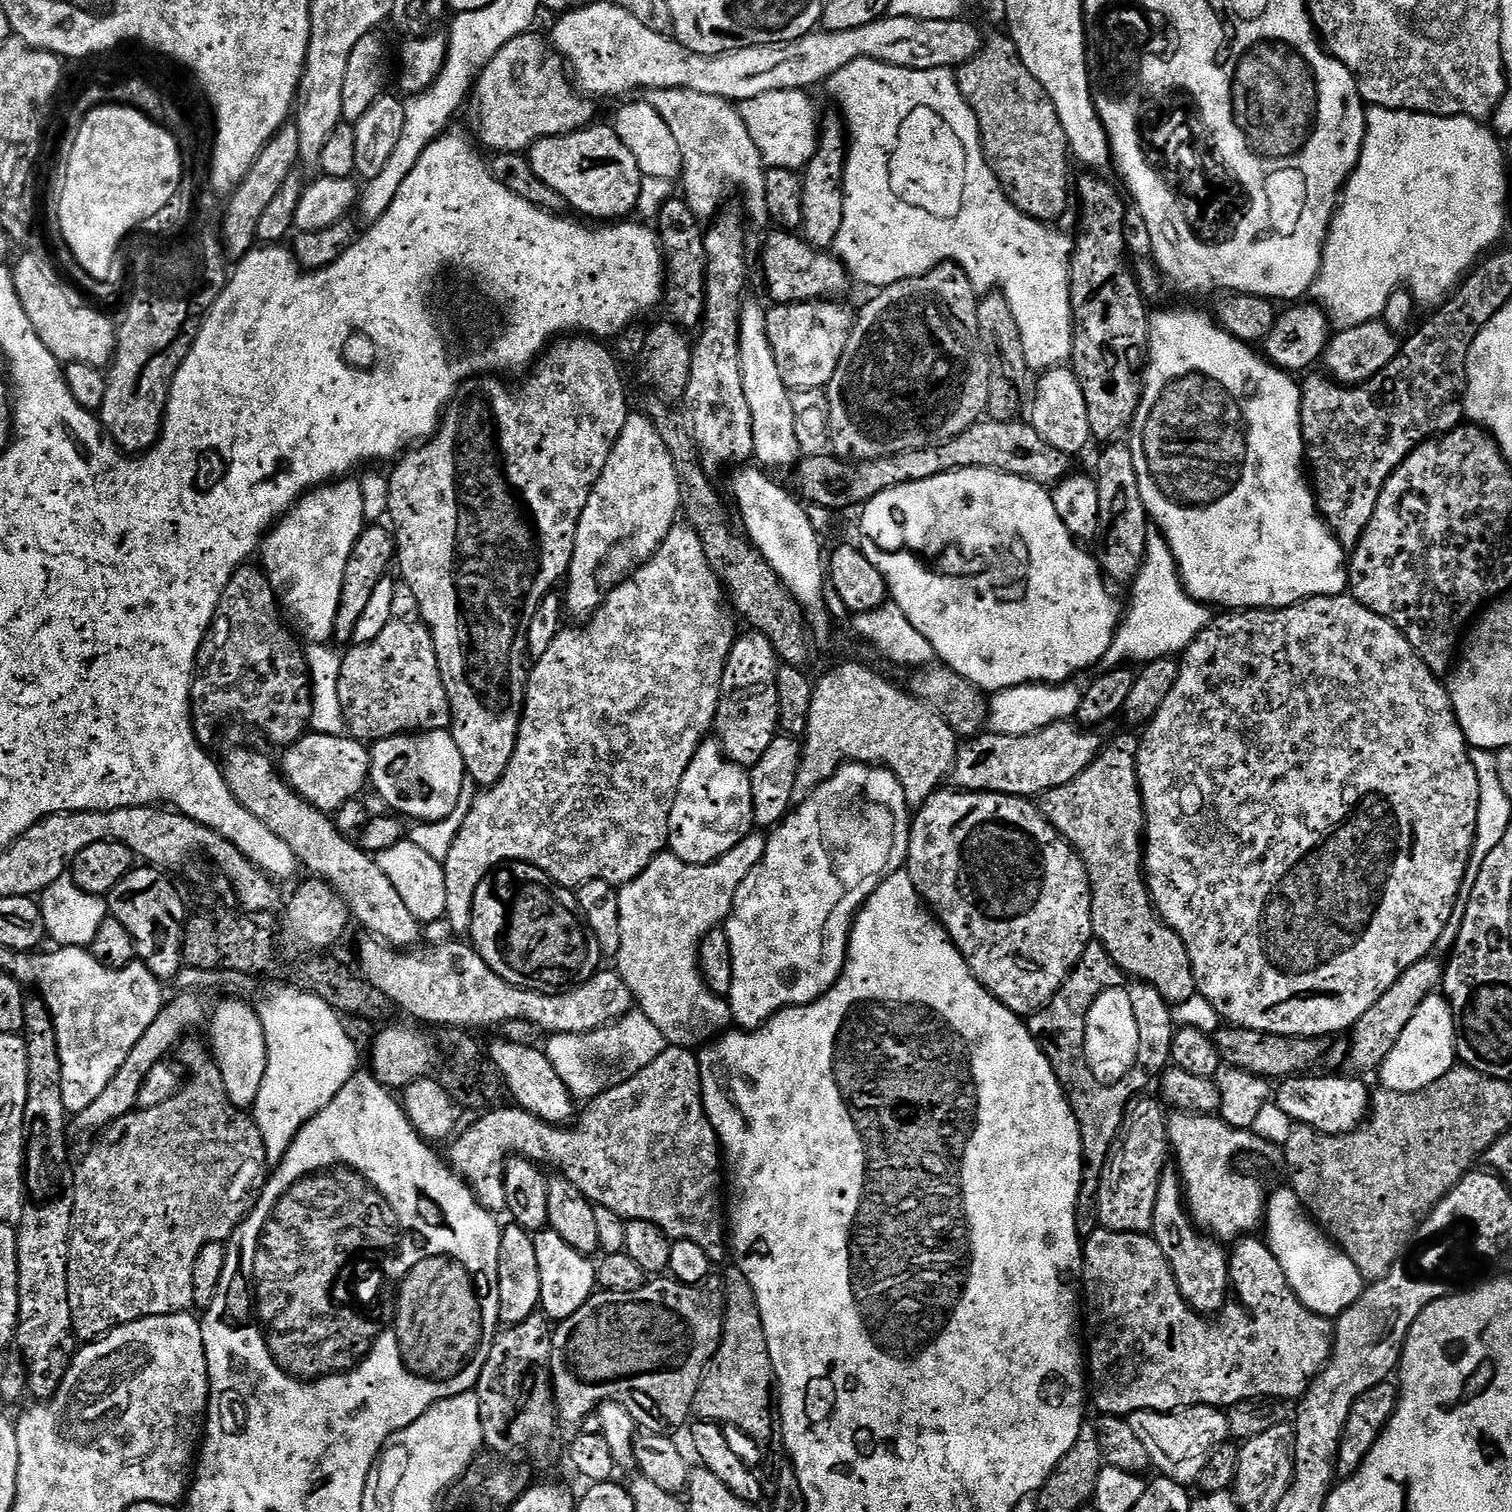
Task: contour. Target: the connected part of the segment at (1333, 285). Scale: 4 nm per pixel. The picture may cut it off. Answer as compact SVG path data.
M1369 107L1366 112L1366 134L1358 166L1345 184L1338 201L1328 237L1324 240L1324 257L1320 272L1310 289L1310 296L1328 313L1329 321L1337 329L1353 328L1371 320L1381 319L1384 307L1397 289L1408 289L1417 305L1441 303L1459 285L1462 277L1481 259L1480 228L1500 228L1504 211L1508 208L1508 176L1504 173L1504 148L1501 137L1487 123L1471 120L1469 116L1427 116L1421 112L1400 112L1396 108Z

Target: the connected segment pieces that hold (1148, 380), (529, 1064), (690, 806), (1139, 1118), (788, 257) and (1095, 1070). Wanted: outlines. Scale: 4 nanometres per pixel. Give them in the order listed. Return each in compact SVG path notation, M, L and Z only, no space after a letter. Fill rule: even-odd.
M1172 308L1169 312L1160 312L1151 317L1148 325L1148 342L1146 345L1146 371L1142 376L1144 382L1144 393L1140 399L1140 405L1136 411L1136 418L1132 422L1130 429L1130 447L1134 458L1134 470L1138 474L1138 490L1142 490L1142 502L1146 506L1149 517L1154 521L1155 527L1166 538L1170 550L1176 559L1176 569L1180 572L1180 579L1184 582L1184 588L1196 600L1201 600L1204 604L1215 606L1220 610L1247 610L1250 608L1288 608L1292 604L1298 604L1302 600L1309 600L1311 596L1343 596L1349 591L1348 577L1350 575L1349 565L1346 563L1346 550L1340 545L1340 540L1332 533L1328 526L1328 521L1320 515L1320 510L1316 506L1316 494L1309 477L1306 475L1306 453L1304 450L1304 439L1302 438L1302 426L1300 425L1300 393L1301 385L1296 384L1291 375L1285 372L1276 364L1269 362L1268 357L1261 354L1253 345L1229 334L1226 329L1221 328L1211 315L1204 312L1195 312L1192 308Z
M497 1038L492 1048L490 1047L490 1059L502 1077L507 1095L509 1092L516 1099L513 1101L519 1107L525 1108L530 1114L551 1124L567 1125L573 1119L574 1097L562 1082L562 1078L558 1078L558 1070L554 1070L547 1051L540 1049L539 1052L538 1049L539 1047L531 1044L515 1044L509 1040Z
M705 739L690 766L686 766L686 774L682 774L682 786L678 786L674 810L670 810L668 848L687 864L709 864L734 850L750 835L754 828L753 814L749 769L734 763L715 739Z
M1135 1095L1125 1106L1120 1132L1110 1146L1109 1156L1102 1170L1096 1208L1099 1227L1107 1228L1109 1232L1148 1234L1152 1231L1154 1202L1158 1198L1160 1175L1170 1160L1170 1145L1165 1105L1155 1095L1144 1095Z
M776 230L773 233L764 244L764 278L776 304L840 298L847 290L850 277L839 256L823 248L815 248L795 231Z
M1121 985L1105 988L1095 998L1084 1027L1084 1057L1094 1076L1104 1084L1119 1083L1137 1065L1139 1039L1139 1022L1135 1016L1133 995Z

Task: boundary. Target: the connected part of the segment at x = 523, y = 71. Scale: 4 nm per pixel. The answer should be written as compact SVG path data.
M524 32L518 38L506 42L506 46L502 46L502 50L498 50L494 58L490 58L488 65L476 77L474 101L476 100L476 124L480 127L479 143L492 148L493 153L524 154L543 136L565 136L568 132L589 127L597 119L596 108L592 105L595 103L583 91L578 90L577 85L570 79L564 57L545 37L543 40L538 32Z

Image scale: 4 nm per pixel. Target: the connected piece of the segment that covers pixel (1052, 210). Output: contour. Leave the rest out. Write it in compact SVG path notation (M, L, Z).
M1001 34L1001 36L989 35L985 39L984 46L981 48L979 54L974 59L967 60L965 64L961 64L959 68L955 69L955 74L956 81L966 98L966 102L974 110L974 114L978 118L980 141L982 142L982 150L984 151L986 162L990 166L990 170L998 178L998 182L1002 186L1006 198L1014 207L1022 210L1022 214L1026 214L1030 218L1041 222L1056 222L1056 219L1068 208L1068 192L1070 196L1070 184L1068 188L1068 160L1070 161L1070 153L1068 151L1066 130L1062 130L1062 122L1058 118L1058 110L1054 110L1054 102L1050 98L1050 94L1046 94L1042 82L1038 82L1038 78L1034 78L1034 74L1030 74L1030 70L1026 70L1022 58L1018 54L1018 46L1014 46L1012 37L1007 34Z

